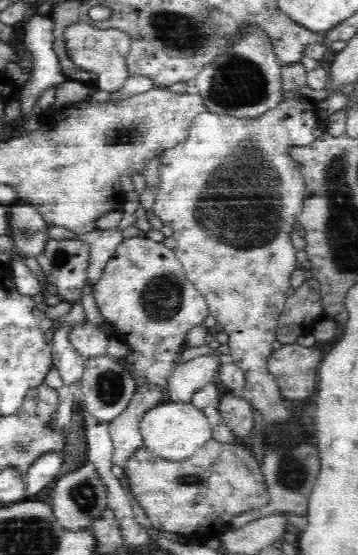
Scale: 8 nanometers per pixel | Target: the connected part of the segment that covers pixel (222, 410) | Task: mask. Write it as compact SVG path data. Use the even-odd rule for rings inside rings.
M231 393L221 395L216 408L220 421L238 438L250 437L254 427L253 408L245 399Z

